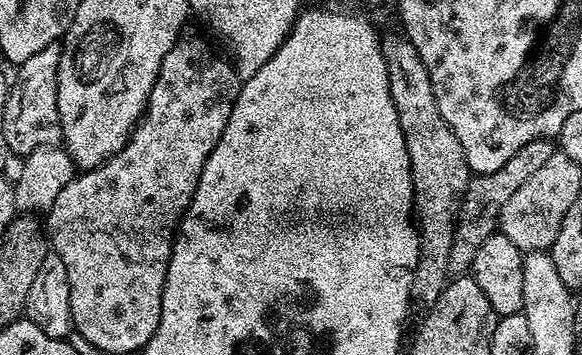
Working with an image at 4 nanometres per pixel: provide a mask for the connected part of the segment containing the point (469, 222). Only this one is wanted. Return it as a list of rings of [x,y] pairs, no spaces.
[[[553,139],[533,140],[528,142],[528,146],[520,146],[520,150],[516,150],[516,154],[512,154],[512,158],[508,158],[508,162],[500,166],[500,170],[483,172],[471,179],[466,185],[466,193],[462,195],[462,207],[458,209],[458,219],[454,221],[448,267],[451,273],[466,274],[473,269],[480,246],[484,246],[484,242],[495,235],[498,215],[502,213],[504,202],[508,202],[508,198],[512,198],[512,194],[520,190],[520,186],[524,186],[524,182],[528,182],[528,178],[532,178],[532,174],[536,174],[536,170],[540,170],[544,162],[548,162],[548,158],[552,158],[555,150],[556,144]]]

